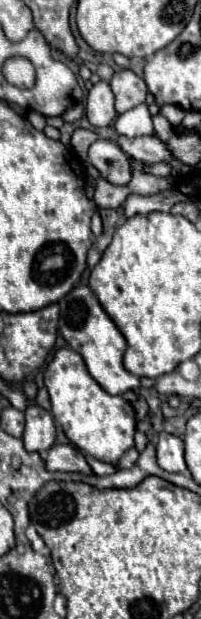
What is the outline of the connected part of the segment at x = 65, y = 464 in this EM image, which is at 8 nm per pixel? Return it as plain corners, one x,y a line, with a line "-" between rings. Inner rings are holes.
53,444
45,454
45,468
47,470
59,470
59,472
83,472
91,474
89,464
85,462
83,454
79,454
75,448
65,444

